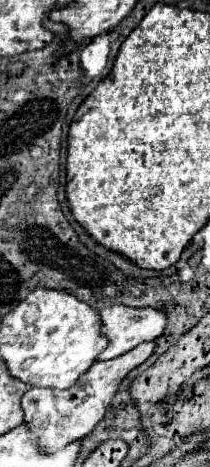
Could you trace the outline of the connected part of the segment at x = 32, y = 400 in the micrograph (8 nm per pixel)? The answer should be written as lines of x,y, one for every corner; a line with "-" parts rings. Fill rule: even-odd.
147,341
137,345
135,349
109,359
109,361
97,361
93,363
93,367
85,373
85,379
81,379
81,383
75,383
73,387
59,391
59,389
29,389
23,395
23,413
25,413
25,423
29,423
29,427
33,431
37,431
41,435
41,449
43,451
59,451
61,447
65,447
67,443
75,441
75,439
83,439
85,435
89,435
97,423
105,417
113,397
119,391
121,381
135,369
139,367
143,361
147,361
155,349
155,341

